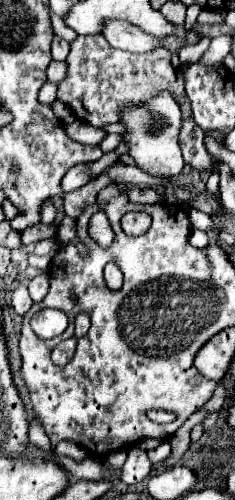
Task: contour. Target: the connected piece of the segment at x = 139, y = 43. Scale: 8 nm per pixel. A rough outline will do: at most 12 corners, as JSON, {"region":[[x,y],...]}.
{"region":[[108,20],[102,34],[112,48],[178,52],[186,40],[200,40],[196,30],[186,38],[156,38],[138,26]]}

